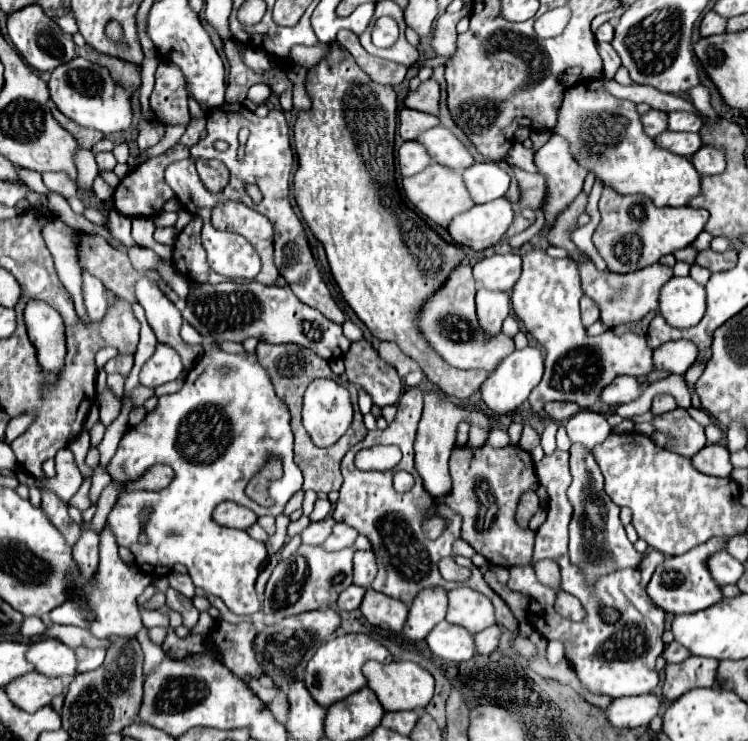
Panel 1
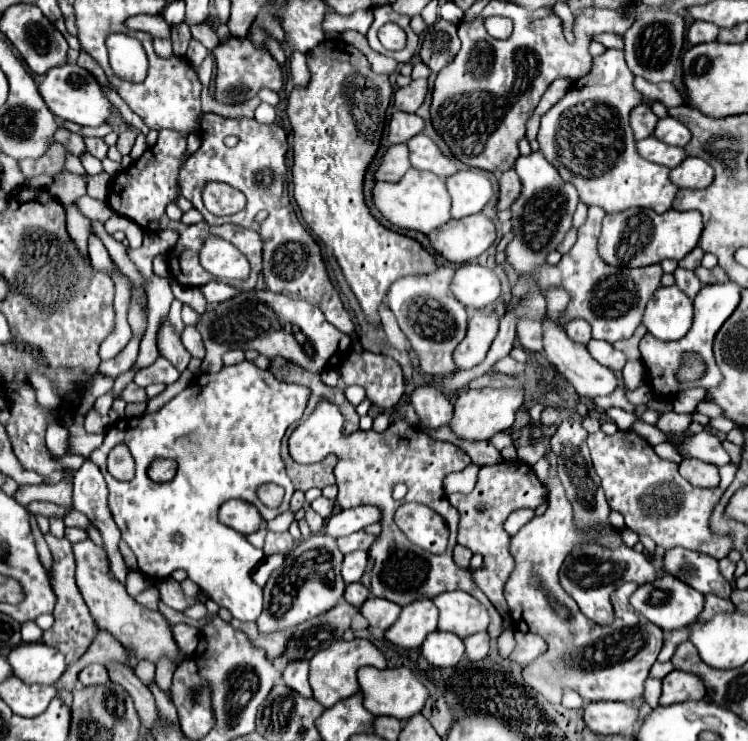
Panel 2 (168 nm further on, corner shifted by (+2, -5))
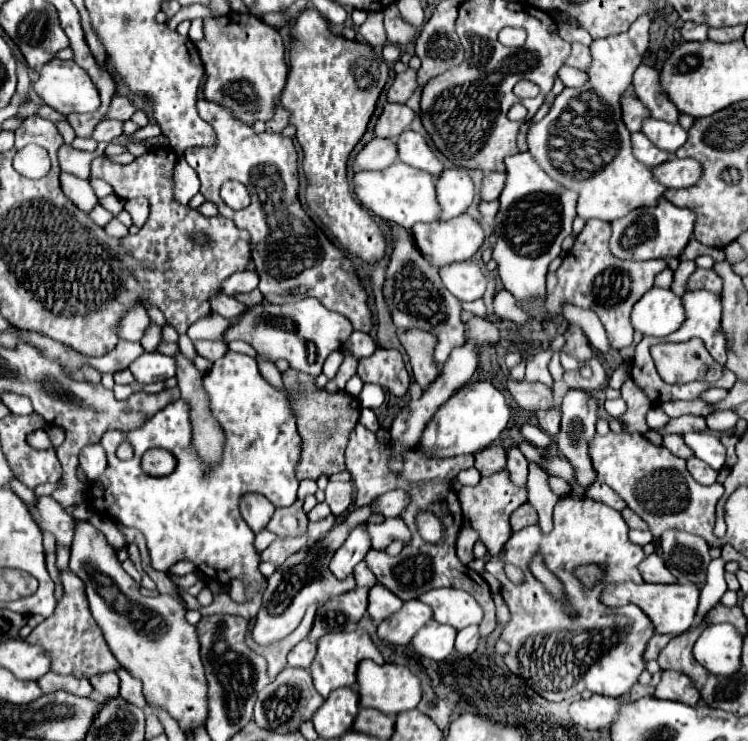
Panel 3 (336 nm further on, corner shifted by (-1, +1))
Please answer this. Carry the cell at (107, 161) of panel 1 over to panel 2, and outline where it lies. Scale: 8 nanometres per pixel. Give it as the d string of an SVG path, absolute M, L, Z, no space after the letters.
M84 138L84 144L86 144L86 150L96 156L98 160L106 158L106 152L108 152L108 144L104 142L104 138Z

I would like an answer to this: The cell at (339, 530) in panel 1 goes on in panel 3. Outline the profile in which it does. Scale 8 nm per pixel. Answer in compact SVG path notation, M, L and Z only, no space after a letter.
M399 516L385 518L385 522L381 524L367 522L367 532L371 536L371 546L375 550L385 550L393 540L403 540L405 544L411 540L411 532Z

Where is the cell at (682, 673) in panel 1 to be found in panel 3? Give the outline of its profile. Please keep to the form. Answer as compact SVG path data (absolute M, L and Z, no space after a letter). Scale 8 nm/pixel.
M665 670L661 676L661 682L655 688L655 698L661 700L677 700L689 706L697 706L701 700L699 690L695 688L693 680L689 680L687 674L681 674L677 670Z

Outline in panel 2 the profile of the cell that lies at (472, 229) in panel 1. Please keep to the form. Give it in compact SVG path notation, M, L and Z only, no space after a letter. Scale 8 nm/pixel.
M474 214L446 222L444 226L432 230L428 240L436 254L440 254L446 262L466 264L474 262L494 244L496 228L484 214Z

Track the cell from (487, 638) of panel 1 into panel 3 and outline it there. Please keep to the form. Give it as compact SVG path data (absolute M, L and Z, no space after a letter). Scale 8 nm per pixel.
M469 626L465 630L459 630L457 634L457 642L455 642L455 650L461 654L473 654L481 644L481 636L479 636L479 628L477 626Z

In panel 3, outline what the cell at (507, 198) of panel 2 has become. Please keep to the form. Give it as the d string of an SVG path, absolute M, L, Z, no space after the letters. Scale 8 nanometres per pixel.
M487 172L483 178L481 198L483 200L497 200L501 196L501 190L505 186L505 174L501 172Z

